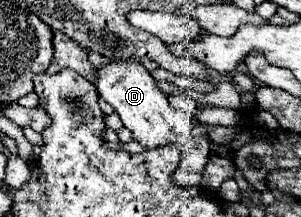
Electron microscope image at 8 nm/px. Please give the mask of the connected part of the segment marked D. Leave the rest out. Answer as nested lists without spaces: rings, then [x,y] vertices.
[[[134,58],[128,60],[110,60],[96,68],[96,82],[92,82],[102,100],[106,100],[120,116],[124,126],[132,132],[134,140],[142,142],[144,148],[164,146],[176,140],[184,140],[186,132],[198,124],[190,114],[184,114],[168,104],[166,94],[158,88],[152,74]]]

